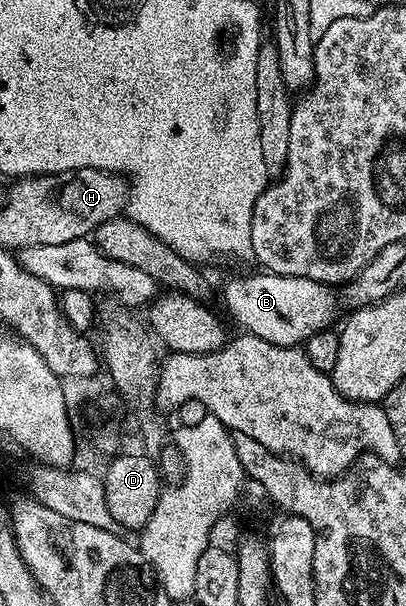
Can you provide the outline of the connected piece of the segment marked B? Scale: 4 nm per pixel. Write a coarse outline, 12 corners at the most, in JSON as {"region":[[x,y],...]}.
{"region":[[230,280],[222,299],[245,332],[296,347],[333,328],[325,283]]}

